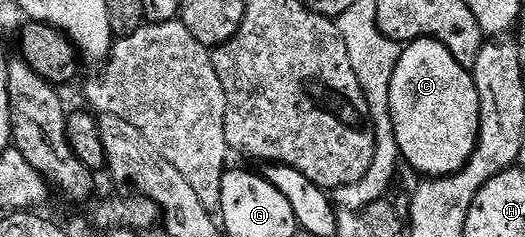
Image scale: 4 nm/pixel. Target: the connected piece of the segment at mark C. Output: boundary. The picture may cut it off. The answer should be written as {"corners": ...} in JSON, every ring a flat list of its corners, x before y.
{"corners":[[423,37,409,42,403,48,400,59,396,63,396,71,390,84,390,108,388,120,394,128,394,138,398,144,401,160,406,161,422,173,423,178,446,177,450,173,458,173,466,166,472,151,478,146,478,124,480,124,480,95,476,91,476,83,471,70,465,69,444,47,433,37]]}

